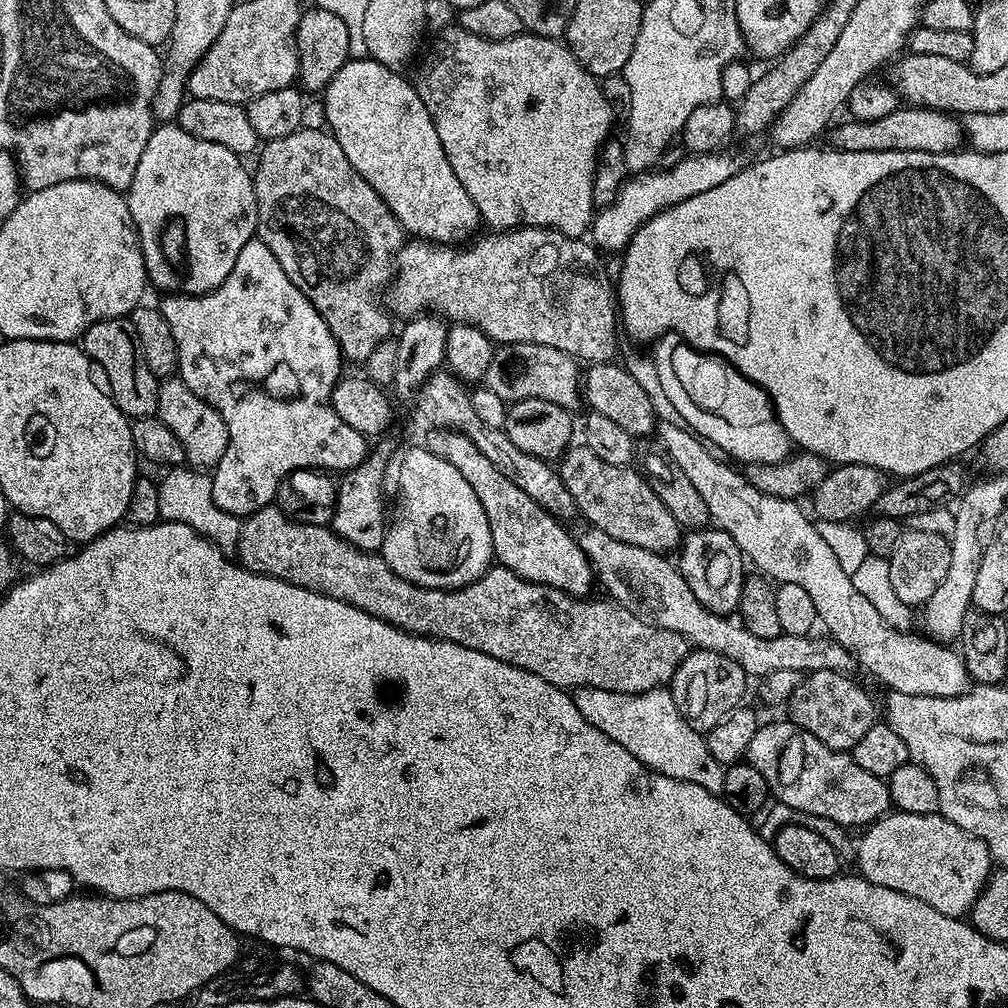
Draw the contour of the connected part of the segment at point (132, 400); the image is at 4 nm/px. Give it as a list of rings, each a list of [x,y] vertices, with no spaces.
[[[131,319],[103,320],[90,326],[84,331],[82,347],[95,367],[104,371],[104,376],[108,379],[107,391],[125,416],[135,418],[156,415],[161,381],[150,374],[150,366],[146,366],[146,358],[142,354],[142,346],[138,342],[138,334],[134,331]]]

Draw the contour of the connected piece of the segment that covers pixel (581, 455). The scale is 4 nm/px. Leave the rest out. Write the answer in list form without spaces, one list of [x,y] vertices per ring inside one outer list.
[[[569,447],[564,453],[558,471],[566,490],[570,490],[579,515],[584,515],[591,527],[610,534],[610,538],[618,542],[642,546],[642,550],[668,554],[671,548],[672,551],[679,549],[682,527],[651,489],[647,479],[639,471],[635,472],[635,467],[610,466],[610,462],[602,462],[594,450],[576,447]]]

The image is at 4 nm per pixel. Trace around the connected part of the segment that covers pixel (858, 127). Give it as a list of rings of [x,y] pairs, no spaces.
[[[901,106],[886,114],[886,118],[844,118],[838,124],[826,132],[826,139],[832,143],[829,145],[838,152],[954,152],[966,140],[963,123],[953,113],[940,112],[936,108]]]

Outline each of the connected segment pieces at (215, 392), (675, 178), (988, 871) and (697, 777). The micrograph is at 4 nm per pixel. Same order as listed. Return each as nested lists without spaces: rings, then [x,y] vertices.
[[[258,238],[246,242],[234,270],[226,274],[226,282],[212,292],[201,296],[168,294],[163,298],[158,307],[178,346],[178,379],[186,382],[202,402],[214,406],[226,422],[226,454],[222,454],[210,476],[218,507],[247,518],[277,499],[281,482],[294,470],[315,468],[343,474],[368,457],[369,441],[354,426],[346,426],[332,405],[332,391],[342,379],[338,342],[306,294],[286,278],[286,270],[278,266],[278,258],[270,254],[266,242]]]
[[[728,151],[688,154],[685,155],[685,160],[678,161],[673,168],[668,168],[665,172],[649,170],[629,175],[620,187],[620,193],[605,208],[595,213],[590,229],[591,243],[605,253],[623,253],[633,234],[661,210],[674,206],[686,198],[694,198],[694,194],[714,190],[714,186],[722,186],[726,178],[734,178],[734,174],[738,174],[741,168],[745,167],[746,160]]]
[[[892,810],[867,825],[862,835],[864,837],[856,848],[856,864],[860,867],[859,875],[863,879],[874,882],[878,888],[898,890],[901,896],[914,898],[919,903],[930,906],[933,912],[946,914],[950,918],[963,917],[971,909],[994,871],[994,861],[988,847],[977,836],[971,836],[969,832],[954,826],[954,822],[935,812],[906,814]]]
[[[667,687],[646,690],[638,694],[622,694],[597,688],[577,688],[571,693],[571,697],[575,712],[587,722],[588,727],[602,730],[602,734],[608,736],[613,744],[617,744],[621,752],[634,754],[634,758],[642,762],[653,774],[674,778],[681,784],[693,784],[698,786],[701,792],[719,794],[722,790],[725,765],[719,764],[714,754],[710,754],[707,739],[701,733],[694,731],[690,722],[682,718]]]

